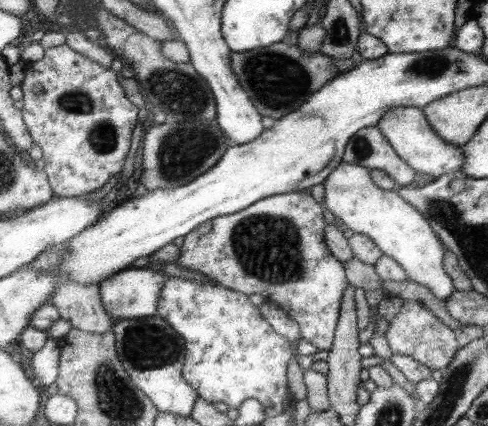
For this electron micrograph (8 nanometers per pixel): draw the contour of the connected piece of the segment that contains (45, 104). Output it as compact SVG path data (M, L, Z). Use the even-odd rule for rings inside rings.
M55 46L45 50L45 56L37 62L31 62L27 68L27 80L23 82L25 90L25 122L35 138L35 144L43 150L45 160L45 174L49 174L51 188L59 198L79 198L89 192L101 190L101 186L113 176L121 174L125 154L129 152L129 138L131 130L137 122L137 108L125 98L123 88L117 82L113 70L103 68L101 64L93 62L91 58L75 52L67 46ZM41 88L41 94L35 92Z

